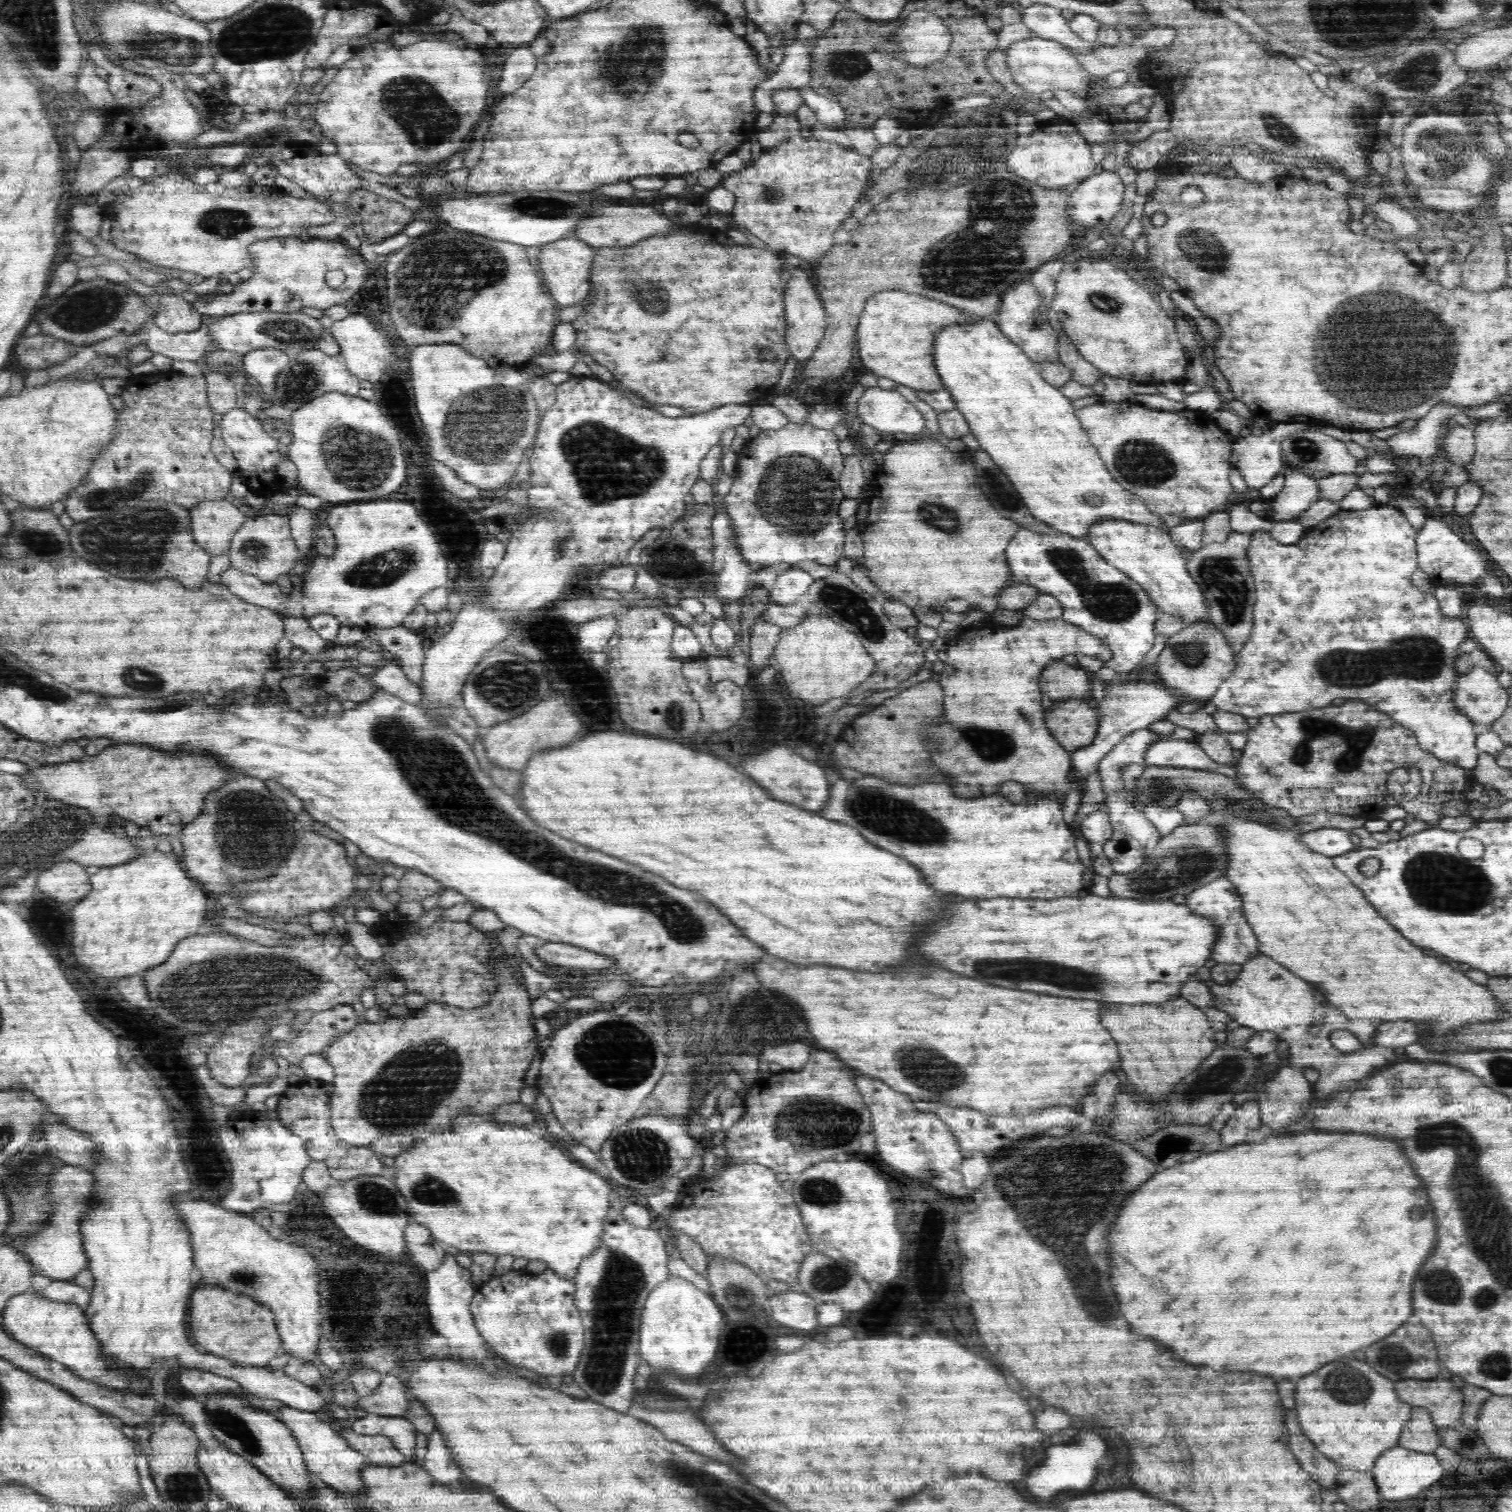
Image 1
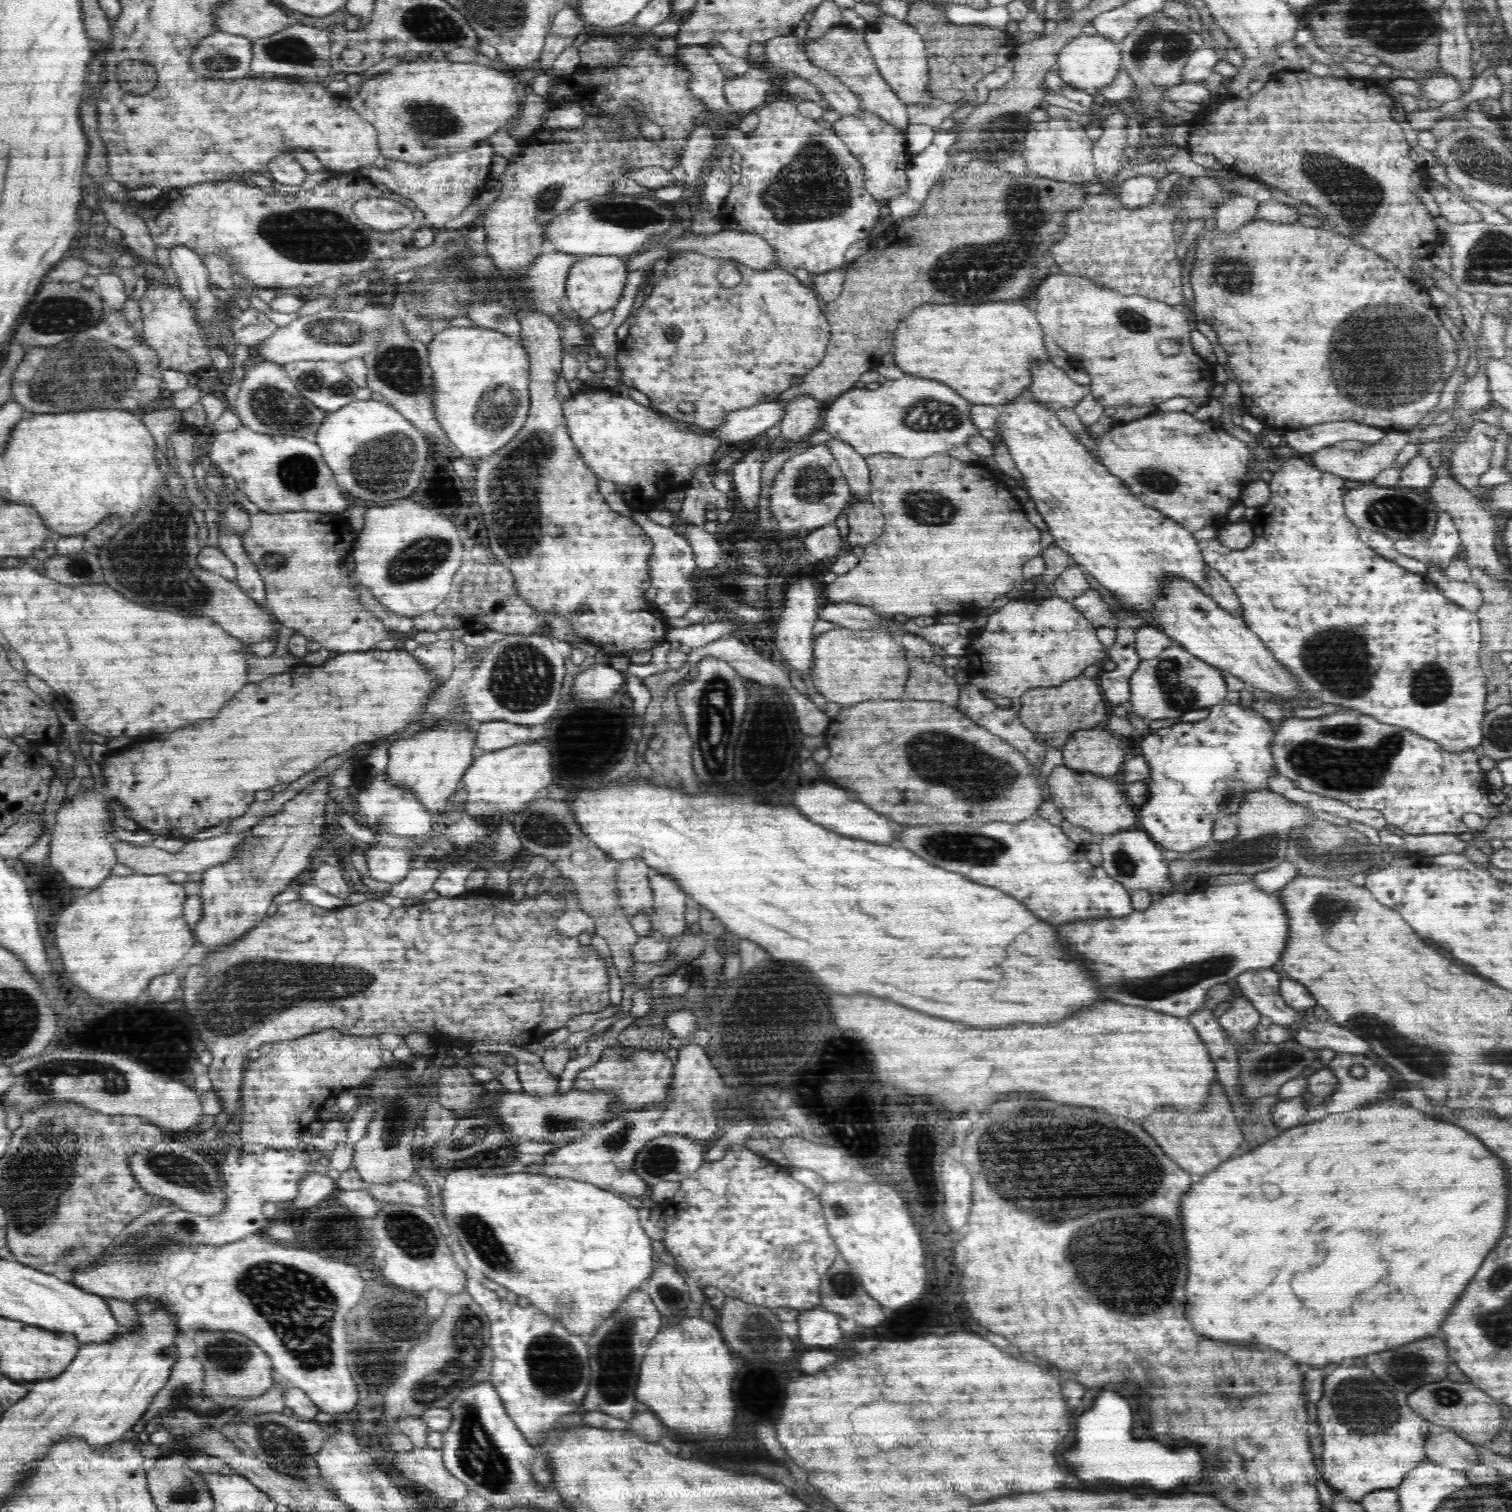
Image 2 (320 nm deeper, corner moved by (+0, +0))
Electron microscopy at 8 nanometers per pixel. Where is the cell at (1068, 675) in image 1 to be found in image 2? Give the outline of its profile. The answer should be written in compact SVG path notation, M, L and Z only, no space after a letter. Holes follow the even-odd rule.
M1083 674L1064 682L1062 686L1028 690L1026 694L1022 694L1021 701L1022 706L1019 710L1021 723L1033 731L1046 749L1062 750L1066 740L1076 730L1090 730L1098 726L1100 722L1106 721L1106 712L1108 712L1107 701L1101 693L1097 678L1089 679Z

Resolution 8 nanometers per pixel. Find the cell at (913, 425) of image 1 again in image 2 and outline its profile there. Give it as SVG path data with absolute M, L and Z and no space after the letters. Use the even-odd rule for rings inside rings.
M905 374L898 380L887 380L875 390L854 387L839 395L829 404L825 422L820 427L833 438L844 440L846 444L850 443L854 450L864 457L890 453L904 458L922 459L940 452L947 453L956 446L964 446L970 438L979 434L979 429L972 423L970 408L972 403L954 392L950 386L940 381Z

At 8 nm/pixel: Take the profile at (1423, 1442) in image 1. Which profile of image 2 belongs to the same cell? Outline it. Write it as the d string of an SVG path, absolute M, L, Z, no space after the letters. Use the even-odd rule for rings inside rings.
M1434 1423L1430 1424L1430 1430L1427 1431L1424 1449L1426 1449L1428 1459L1443 1464L1452 1470L1470 1470L1474 1464L1481 1463L1478 1459L1478 1449L1476 1449L1475 1444L1460 1438L1452 1429Z

